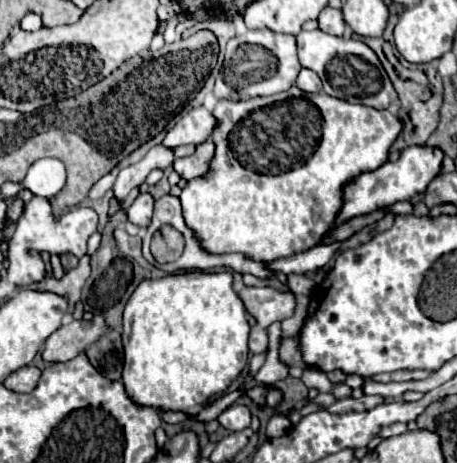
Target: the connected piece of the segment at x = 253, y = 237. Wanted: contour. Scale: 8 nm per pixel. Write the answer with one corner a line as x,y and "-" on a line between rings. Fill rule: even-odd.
323,93
323,107
311,105
307,97
291,99
291,103
299,101
305,101
311,111
315,109
315,113
309,113
307,109
303,115
305,123
299,123
301,127
297,129
293,129
293,115
283,115
283,109
277,105
271,107
265,119
257,115
253,117
253,111
241,115
241,101
235,103
223,99
215,105
213,117
217,125
209,137
209,141
215,145
215,153
211,157
209,171
187,181
179,197
185,223
197,233
205,249
211,253
245,253
255,261
275,261
315,247
329,231
337,211
341,209
343,185
363,171
381,167
387,161
389,147
403,127
401,119
387,109
353,105
345,99
329,97
327,93
-
259,119
267,121
269,125
261,125
261,129
257,129

